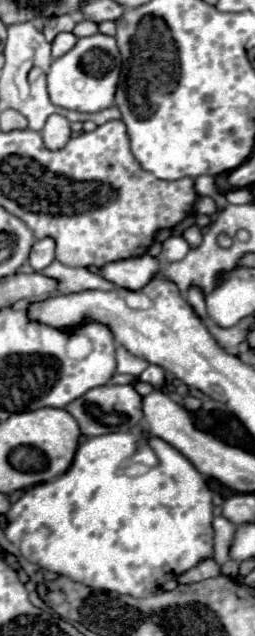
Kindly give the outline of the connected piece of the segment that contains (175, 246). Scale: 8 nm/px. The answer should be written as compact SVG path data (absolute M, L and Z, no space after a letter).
M171 236L163 242L163 256L169 260L169 262L177 262L181 260L185 254L189 252L189 244L185 242L183 236Z

